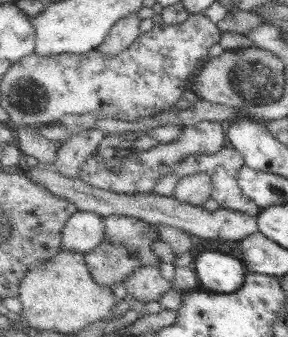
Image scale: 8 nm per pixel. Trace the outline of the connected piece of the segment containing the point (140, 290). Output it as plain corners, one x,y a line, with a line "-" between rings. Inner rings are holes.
143,265
136,273
132,273
125,281
129,297
142,303
158,301
175,287
164,275
160,265

